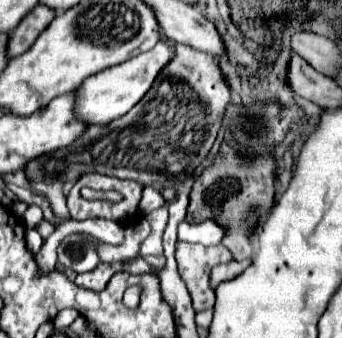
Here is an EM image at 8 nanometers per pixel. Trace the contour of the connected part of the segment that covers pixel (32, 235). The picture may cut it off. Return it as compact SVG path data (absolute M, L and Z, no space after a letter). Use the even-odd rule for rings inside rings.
M29 229L27 231L27 249L35 255L41 249L41 245L43 245L43 237L35 229Z

